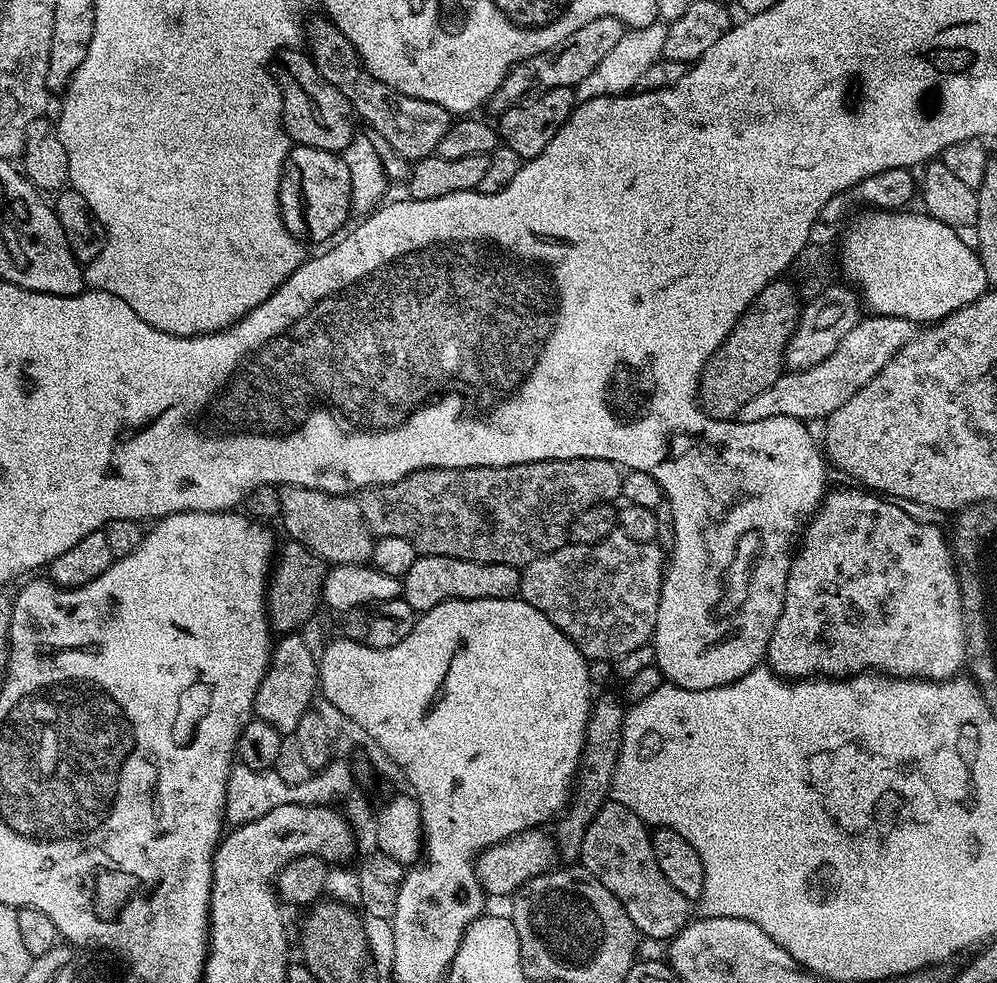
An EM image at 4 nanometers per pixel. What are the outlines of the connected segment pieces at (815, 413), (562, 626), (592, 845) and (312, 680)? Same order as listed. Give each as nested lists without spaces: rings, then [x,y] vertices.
[[[869,315],[861,319],[859,324],[842,338],[838,350],[830,354],[818,366],[810,366],[810,370],[794,372],[785,371],[780,377],[770,385],[762,394],[754,394],[742,410],[738,410],[735,419],[746,422],[762,422],[766,418],[778,418],[779,416],[789,416],[795,420],[810,421],[814,418],[827,418],[842,402],[849,400],[906,342],[910,342],[914,335],[914,325],[911,320],[903,320],[897,316],[874,316]]]
[[[625,532],[610,533],[597,544],[567,543],[534,562],[523,565],[520,574],[519,599],[525,600],[534,610],[542,610],[574,646],[589,661],[614,662],[638,650],[638,646],[653,639],[658,618],[660,587],[666,571],[666,552],[655,542],[634,542]]]
[[[605,802],[585,830],[579,846],[579,858],[584,869],[594,874],[594,878],[598,878],[598,882],[602,882],[602,886],[618,898],[641,937],[668,942],[689,923],[690,902],[678,894],[670,882],[666,882],[666,874],[662,874],[658,867],[658,858],[654,858],[649,825],[638,818],[634,810],[615,802]]]
[[[284,634],[275,641],[272,660],[258,686],[252,707],[255,719],[270,722],[281,734],[294,734],[302,714],[313,707],[312,699],[318,696],[318,656],[308,649],[300,634]]]

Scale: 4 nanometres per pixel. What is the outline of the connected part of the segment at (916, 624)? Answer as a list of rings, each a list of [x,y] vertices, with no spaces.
[[[848,486],[852,488],[840,488],[837,492],[829,491],[824,499],[820,501],[820,506],[816,510],[815,516],[808,521],[803,533],[802,539],[798,544],[798,551],[793,555],[792,565],[790,566],[790,574],[786,582],[786,598],[784,599],[784,609],[778,618],[778,626],[774,626],[774,634],[768,643],[768,654],[766,657],[767,667],[771,668],[777,676],[787,678],[788,680],[807,680],[809,678],[843,678],[846,676],[858,676],[862,672],[873,671],[886,676],[903,676],[909,680],[950,680],[957,675],[959,668],[965,667],[964,658],[964,615],[962,614],[962,606],[960,605],[959,578],[956,576],[956,566],[954,563],[953,552],[950,547],[949,537],[946,535],[943,527],[927,524],[926,522],[918,522],[909,514],[899,508],[896,502],[885,498],[883,495],[877,494],[871,490],[861,490],[856,486]]]

